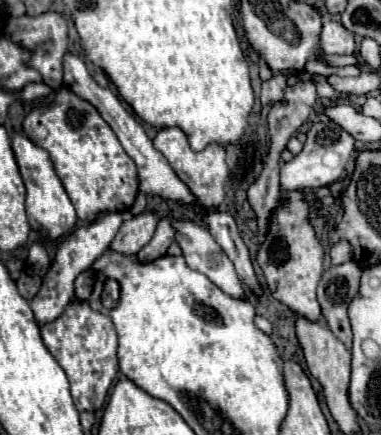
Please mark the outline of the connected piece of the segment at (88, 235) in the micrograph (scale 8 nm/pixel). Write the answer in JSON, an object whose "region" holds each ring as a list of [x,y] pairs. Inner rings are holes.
{"region":[[[101,212],[91,224],[87,226],[79,226],[75,228],[63,242],[57,244],[57,250],[55,250],[55,260],[51,262],[49,266],[49,272],[45,274],[43,278],[43,286],[41,290],[37,292],[37,296],[31,300],[31,308],[33,308],[33,314],[35,314],[35,320],[39,324],[47,324],[51,320],[55,320],[63,310],[65,306],[73,300],[73,282],[75,278],[87,270],[97,256],[101,256],[109,244],[113,242],[119,226],[131,218],[131,212]]]}

